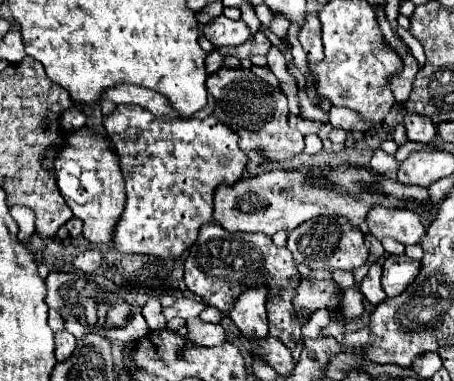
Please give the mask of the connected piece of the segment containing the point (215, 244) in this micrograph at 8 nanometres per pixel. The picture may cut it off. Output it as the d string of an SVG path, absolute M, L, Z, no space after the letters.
M207 223L199 229L199 237L185 259L187 289L223 313L231 311L231 303L235 303L235 295L239 295L243 287L271 283L271 299L267 299L269 333L291 351L301 339L301 321L295 319L295 309L291 307L299 277L301 275L295 267L295 259L287 247L277 247L267 235L231 235L213 223Z

